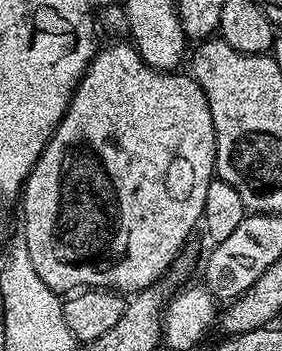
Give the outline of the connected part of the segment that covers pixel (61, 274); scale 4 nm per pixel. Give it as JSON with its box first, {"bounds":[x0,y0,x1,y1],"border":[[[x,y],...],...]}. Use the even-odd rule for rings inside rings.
{"bounds":[22,44,216,295],"border":[[[131,44],[128,45],[108,45],[99,50],[96,56],[92,58],[92,62],[88,64],[88,69],[82,75],[82,79],[76,85],[76,89],[72,92],[72,100],[68,103],[68,109],[64,113],[64,118],[58,123],[58,127],[52,133],[51,139],[44,145],[42,155],[36,160],[35,167],[30,171],[27,181],[24,183],[22,190],[22,198],[24,197],[24,226],[22,232],[26,237],[26,247],[29,248],[31,262],[38,271],[38,276],[47,287],[59,295],[71,295],[77,291],[85,289],[111,289],[115,292],[125,295],[139,293],[140,290],[157,284],[171,269],[174,259],[180,256],[182,250],[189,244],[188,236],[192,233],[192,228],[201,224],[204,208],[206,207],[206,187],[210,187],[210,183],[214,179],[216,172],[216,136],[214,135],[214,123],[210,119],[210,103],[206,103],[206,95],[202,91],[202,87],[197,83],[195,77],[184,71],[165,71],[163,69],[152,69],[146,62],[142,60],[139,52]]]}

